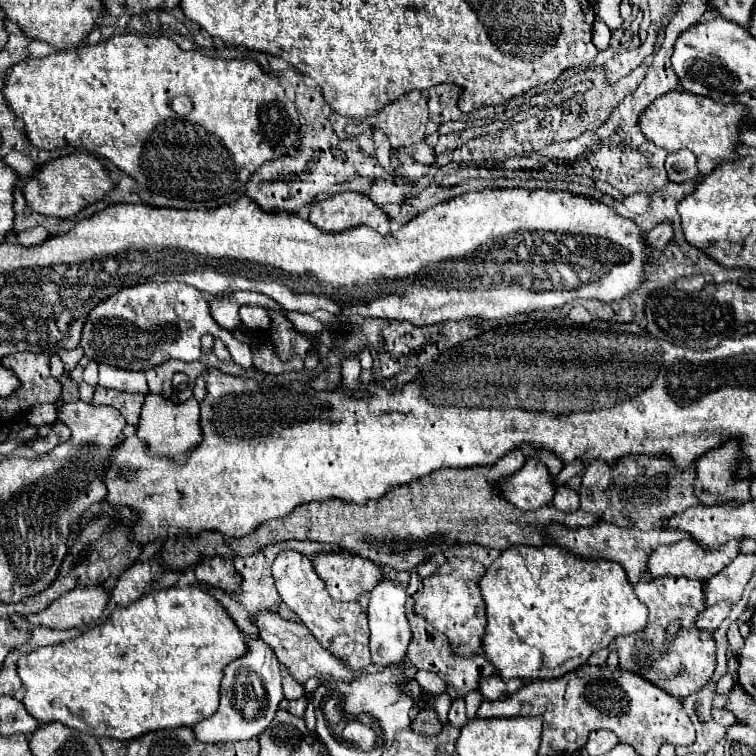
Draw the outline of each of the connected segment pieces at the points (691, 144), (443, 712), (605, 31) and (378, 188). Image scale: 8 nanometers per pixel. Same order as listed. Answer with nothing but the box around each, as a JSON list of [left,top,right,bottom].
[[640,91,748,161],[434,693,452,723],[592,19,610,51],[366,179,412,207]]

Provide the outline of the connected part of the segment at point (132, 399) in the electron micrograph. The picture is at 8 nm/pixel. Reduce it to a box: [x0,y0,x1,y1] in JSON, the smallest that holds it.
[92,389,144,425]

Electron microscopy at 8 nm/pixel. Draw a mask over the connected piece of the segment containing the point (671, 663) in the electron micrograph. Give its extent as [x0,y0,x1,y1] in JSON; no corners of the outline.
[616,577,716,699]

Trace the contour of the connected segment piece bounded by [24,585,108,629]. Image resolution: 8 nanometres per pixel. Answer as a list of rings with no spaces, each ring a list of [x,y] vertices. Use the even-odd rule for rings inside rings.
[[[92,585],[74,589],[56,599],[42,613],[24,615],[24,619],[34,627],[42,625],[50,629],[74,629],[86,625],[88,621],[100,619],[102,611],[106,609],[106,601],[108,593],[100,585]]]

